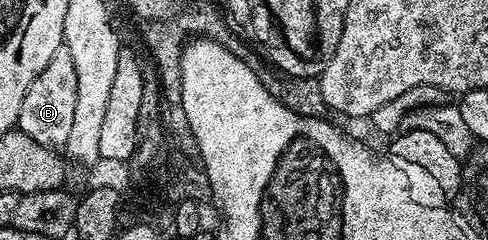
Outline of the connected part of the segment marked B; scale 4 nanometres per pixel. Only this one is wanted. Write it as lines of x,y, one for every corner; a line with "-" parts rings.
66,47
58,49
49,59
45,71
29,83
29,91
25,91
25,99
21,99
18,132
29,135
42,145
52,147
66,146
69,131
73,127
73,110
77,104
77,70
73,67
73,55
69,55

